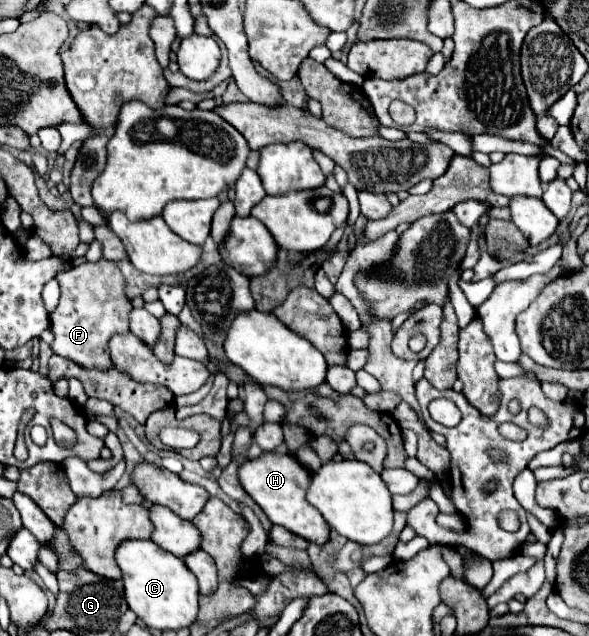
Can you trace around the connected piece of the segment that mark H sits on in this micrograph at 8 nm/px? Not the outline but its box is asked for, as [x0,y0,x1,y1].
[237,453,329,545]

